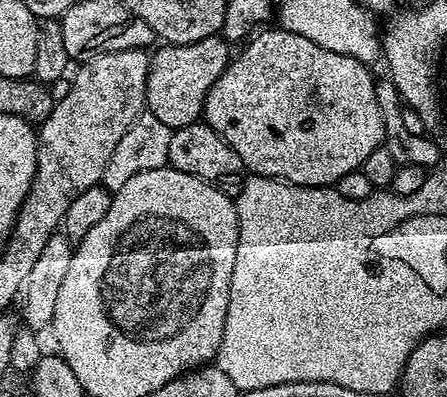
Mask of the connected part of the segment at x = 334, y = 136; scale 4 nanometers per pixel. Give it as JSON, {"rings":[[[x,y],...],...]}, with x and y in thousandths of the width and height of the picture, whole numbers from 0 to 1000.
{"rings":[[[613,71],[613,76],[593,76],[586,86],[575,86],[539,128],[528,128],[526,144],[515,154],[512,166],[494,189],[481,212],[472,212],[472,232],[463,232],[459,254],[459,282],[454,305],[459,315],[470,317],[481,332],[508,353],[526,383],[535,383],[535,403],[544,403],[550,431],[559,441],[582,443],[586,448],[615,448],[653,458],[658,469],[725,469],[743,471],[776,433],[805,428],[812,403],[839,383],[839,373],[857,365],[861,353],[861,315],[857,292],[848,282],[848,252],[839,242],[843,207],[839,196],[826,189],[828,169],[819,159],[794,151],[785,141],[767,141],[758,131],[738,131],[734,121],[714,121],[705,101],[687,101],[687,91],[669,91],[649,76]]]}

